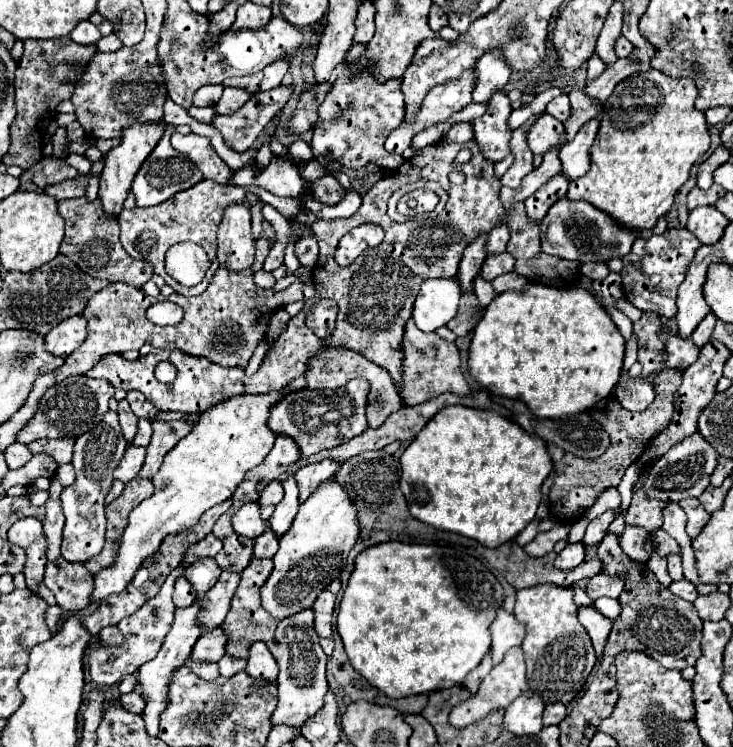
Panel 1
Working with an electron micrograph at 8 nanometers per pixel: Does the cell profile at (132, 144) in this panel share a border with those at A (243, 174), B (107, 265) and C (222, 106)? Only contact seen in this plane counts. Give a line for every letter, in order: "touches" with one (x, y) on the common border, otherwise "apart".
A: apart
B: touches (104, 210)
C: apart

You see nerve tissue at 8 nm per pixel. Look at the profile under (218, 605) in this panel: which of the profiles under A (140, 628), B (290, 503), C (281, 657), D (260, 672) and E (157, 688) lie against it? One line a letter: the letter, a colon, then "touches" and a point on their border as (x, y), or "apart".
A: apart
B: apart
C: apart
D: apart
E: touches (200, 612)

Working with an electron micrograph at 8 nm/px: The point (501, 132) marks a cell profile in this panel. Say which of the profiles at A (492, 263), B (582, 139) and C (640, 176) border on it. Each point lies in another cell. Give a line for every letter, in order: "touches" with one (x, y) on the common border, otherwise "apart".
A: apart
B: apart
C: apart

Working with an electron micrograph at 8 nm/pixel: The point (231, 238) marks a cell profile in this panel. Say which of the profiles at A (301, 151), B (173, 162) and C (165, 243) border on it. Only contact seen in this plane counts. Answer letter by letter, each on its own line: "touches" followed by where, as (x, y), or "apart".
A: apart
B: apart
C: touches (217, 229)

